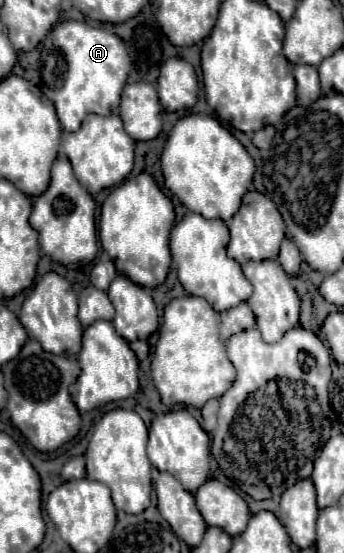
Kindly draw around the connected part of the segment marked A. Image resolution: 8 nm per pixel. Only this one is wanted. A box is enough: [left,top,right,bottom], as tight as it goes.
[42,20,130,132]

